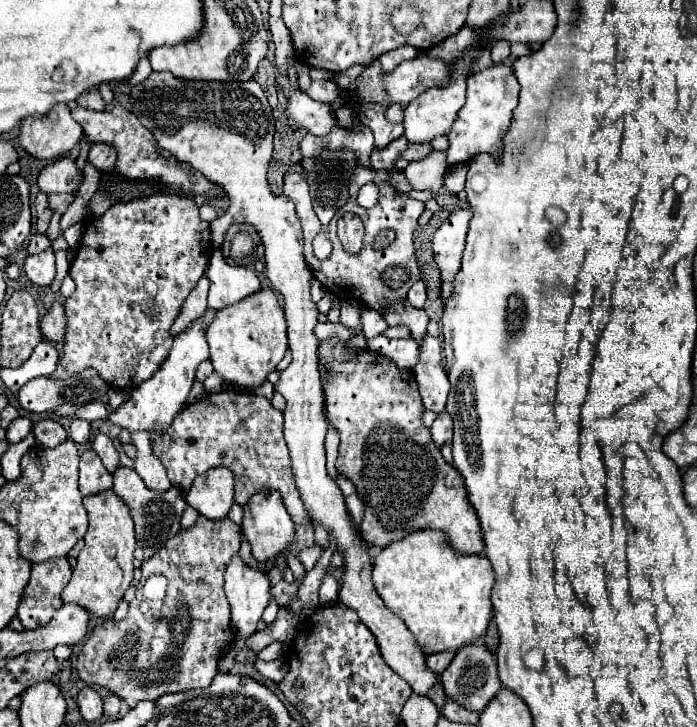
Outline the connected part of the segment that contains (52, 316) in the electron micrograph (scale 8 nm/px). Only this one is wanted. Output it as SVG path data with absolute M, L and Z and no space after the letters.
M53 302L51 310L41 318L43 338L49 342L61 342L65 338L65 330L67 330L65 308L61 302Z

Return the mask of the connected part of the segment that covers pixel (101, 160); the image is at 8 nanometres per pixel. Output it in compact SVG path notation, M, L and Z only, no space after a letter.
M93 144L89 150L89 162L99 170L113 170L115 168L115 148L111 144Z

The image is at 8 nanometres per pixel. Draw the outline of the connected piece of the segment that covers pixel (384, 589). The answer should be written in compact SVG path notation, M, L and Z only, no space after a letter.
M419 530L385 546L373 562L375 590L423 646L425 654L453 650L485 636L491 620L495 572L485 556L469 556L451 548L439 530Z

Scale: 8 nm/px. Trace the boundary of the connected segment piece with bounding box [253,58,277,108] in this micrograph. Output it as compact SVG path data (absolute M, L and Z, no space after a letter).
M263 58L261 62L259 62L259 68L257 68L257 74L255 74L255 78L253 78L261 88L263 88L263 92L265 92L265 96L267 96L267 100L269 100L269 105L277 106L277 88L275 88L275 68L267 58Z

